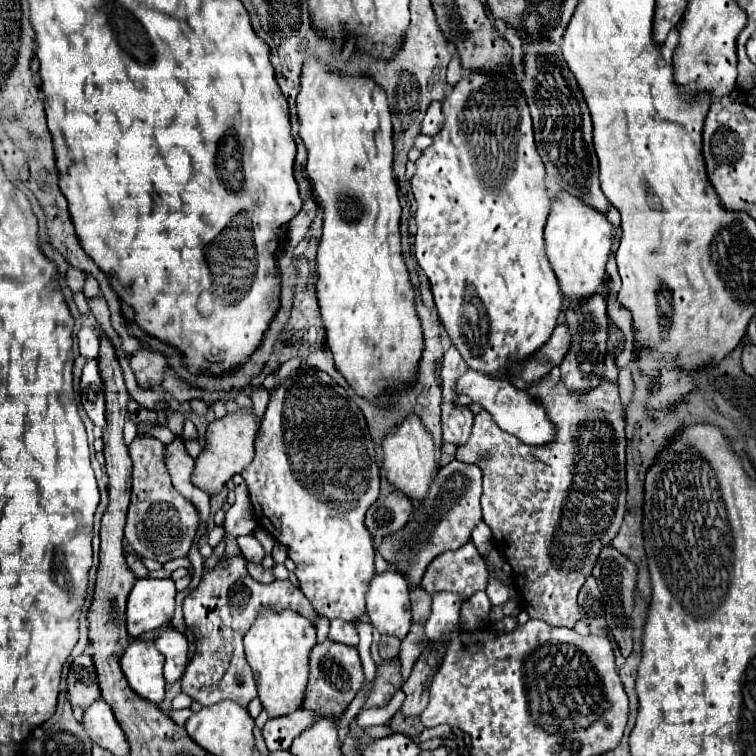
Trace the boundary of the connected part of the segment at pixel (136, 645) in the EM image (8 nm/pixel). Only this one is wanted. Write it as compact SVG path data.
M133 640L121 656L121 668L129 686L153 704L161 704L165 698L163 660L153 642L145 640Z

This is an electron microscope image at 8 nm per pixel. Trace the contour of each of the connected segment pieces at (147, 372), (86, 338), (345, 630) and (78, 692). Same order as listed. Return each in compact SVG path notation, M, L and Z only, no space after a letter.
M137 350L129 362L141 388L159 388L165 372L169 370L167 356L153 350Z
M85 324L79 330L79 334L77 334L77 338L79 338L79 352L87 360L89 358L97 358L97 354L99 354L99 334L97 332L99 330L93 324Z
M341 618L331 620L331 630L329 630L329 638L335 642L343 642L349 646L357 646L359 644L359 636L357 630L353 628L351 622L345 622Z
M81 654L71 662L69 674L67 674L67 694L69 694L69 702L73 706L81 706L81 708L89 708L89 704L93 704L97 698L101 698L101 690L97 684L97 674L95 674L95 666L91 656Z

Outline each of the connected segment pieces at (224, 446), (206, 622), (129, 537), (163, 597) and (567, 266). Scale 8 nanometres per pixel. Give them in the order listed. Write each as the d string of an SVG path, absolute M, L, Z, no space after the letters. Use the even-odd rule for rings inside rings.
M235 410L231 414L225 414L223 418L213 420L207 426L205 434L205 448L195 460L195 472L193 472L193 484L205 490L207 494L217 494L229 478L233 478L237 472L241 472L255 456L255 438L259 434L259 420L253 410Z
M241 552L233 556L221 556L211 570L203 568L199 586L193 592L187 592L183 600L185 624L195 638L197 650L181 678L181 688L185 694L203 706L217 704L221 700L233 700L245 708L253 698L257 698L255 678L245 660L241 640L253 624L253 618L259 614L261 606L275 606L277 610L291 608L315 622L315 610L299 588L295 588L289 580L275 580L271 584L255 582L247 572L247 560Z
M137 436L129 444L129 456L133 460L133 492L125 524L125 540L141 558L167 562L173 558L185 558L195 540L199 516L195 506L175 492L167 466L165 444L151 436Z
M137 578L127 598L127 630L131 638L171 622L175 610L175 582L171 578Z
M557 190L553 194L551 212L545 226L547 258L557 274L563 296L569 302L575 302L577 298L585 298L585 294L595 294L603 284L605 262L613 246L611 232L613 232L611 222L599 210L591 208L589 204L575 198L567 190Z

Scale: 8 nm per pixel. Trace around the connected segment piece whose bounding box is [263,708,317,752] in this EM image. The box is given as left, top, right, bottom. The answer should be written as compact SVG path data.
M299 708L279 718L269 718L267 724L263 726L263 738L267 742L269 752L289 750L293 738L297 738L297 734L301 734L305 726L311 726L315 718L317 718L315 712L305 710L305 708Z

